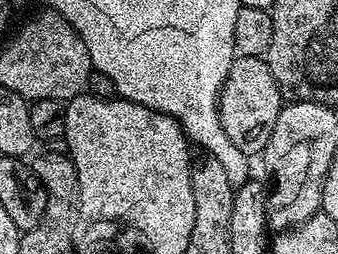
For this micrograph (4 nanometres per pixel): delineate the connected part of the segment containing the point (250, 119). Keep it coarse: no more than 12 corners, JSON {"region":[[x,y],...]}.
{"region":[[237,56],[220,122],[246,155],[263,154],[282,94],[264,57]]}

